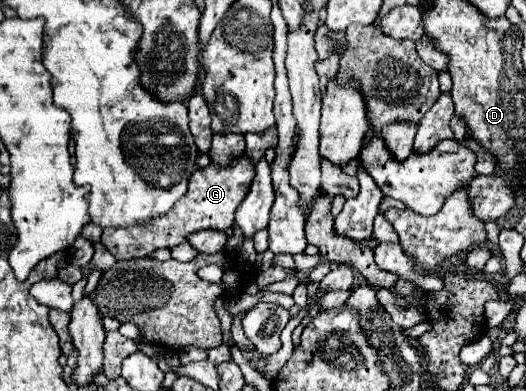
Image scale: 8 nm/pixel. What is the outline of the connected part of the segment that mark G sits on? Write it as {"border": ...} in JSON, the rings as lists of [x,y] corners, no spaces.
{"border":[[[242,156],[234,164],[222,168],[216,164],[210,164],[202,170],[196,170],[188,182],[188,192],[174,208],[160,218],[152,218],[144,226],[134,228],[106,228],[102,234],[102,244],[108,248],[108,252],[116,260],[132,260],[132,258],[146,258],[158,248],[174,248],[192,232],[198,232],[200,228],[212,228],[222,226],[222,230],[230,228],[234,224],[234,212],[246,198],[246,192],[250,190],[254,178],[254,164]]]}

